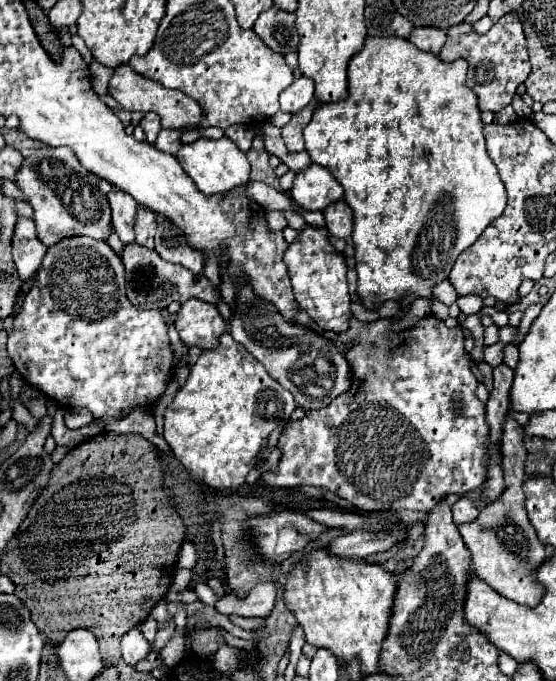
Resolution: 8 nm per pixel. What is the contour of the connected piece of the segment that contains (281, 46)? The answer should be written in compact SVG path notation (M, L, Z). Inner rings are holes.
M270 7L262 11L254 23L256 35L280 55L294 51L298 47L298 33L294 29L294 13L282 11L278 7Z

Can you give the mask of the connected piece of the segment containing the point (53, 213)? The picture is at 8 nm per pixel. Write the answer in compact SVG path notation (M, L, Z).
M44 147L34 151L22 161L14 183L32 205L36 233L46 247L72 235L88 235L104 241L108 239L110 205L106 201L106 195L96 189L96 175L92 175L78 163L72 149Z

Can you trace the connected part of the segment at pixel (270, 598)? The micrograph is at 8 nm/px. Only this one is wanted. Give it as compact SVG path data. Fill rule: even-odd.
M273 582L256 585L245 599L230 599L224 597L216 603L216 611L222 615L242 615L242 617L266 617L274 607L277 596L277 586Z

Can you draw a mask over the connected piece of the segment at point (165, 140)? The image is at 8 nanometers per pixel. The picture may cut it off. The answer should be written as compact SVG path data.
M164 129L162 133L158 133L154 147L156 147L158 151L162 151L162 153L168 153L168 155L176 155L176 153L178 153L178 149L182 147L182 141L180 141L182 133L180 133L180 131L182 131L182 129L178 129L178 131L172 131L172 129Z

